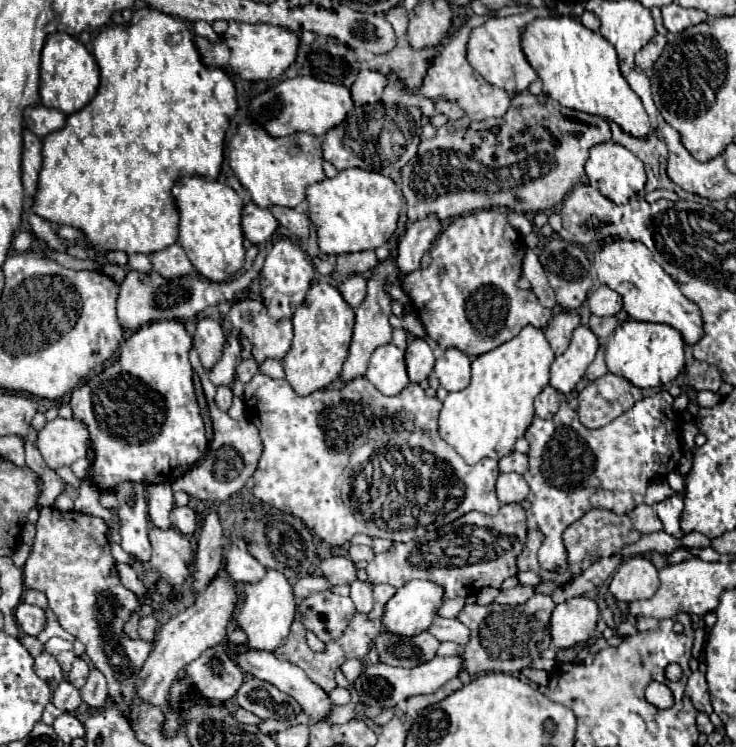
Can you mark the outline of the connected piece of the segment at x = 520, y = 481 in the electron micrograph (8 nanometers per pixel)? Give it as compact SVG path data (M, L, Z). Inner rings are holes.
M500 474L496 480L496 496L502 504L522 502L528 496L528 484L520 474Z

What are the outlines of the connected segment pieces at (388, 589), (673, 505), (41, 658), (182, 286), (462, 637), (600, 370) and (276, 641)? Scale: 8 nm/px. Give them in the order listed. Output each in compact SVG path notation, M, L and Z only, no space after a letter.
M378 584L378 586L374 586L374 608L370 610L368 618L370 618L370 620L380 618L382 612L384 612L386 602L388 602L394 594L396 594L396 588L390 586L390 584Z
M672 494L668 496L666 500L654 504L656 508L656 514L660 516L662 524L664 524L664 532L680 538L684 536L682 530L680 530L680 514L682 514L682 508L684 508L684 502L680 498L680 494Z
M42 652L34 658L34 672L46 682L62 682L64 680L64 672L62 672L60 664L48 652Z
M262 246L250 272L246 272L240 278L230 280L230 282L210 282L210 280L198 278L198 276L182 276L182 278L166 280L154 270L150 274L130 270L124 278L124 282L120 284L120 294L118 294L118 302L116 302L118 320L124 330L138 330L140 326L154 322L154 320L170 320L170 318L186 320L192 316L196 318L202 310L206 310L210 306L218 306L222 300L232 300L238 292L248 290L250 282L259 275L267 253L268 248Z
M434 618L434 624L428 628L430 634L434 634L440 642L456 642L466 644L470 640L470 628L466 628L458 618Z
M600 344L594 362L592 362L592 364L588 366L588 370L586 370L586 378L588 378L590 382L594 382L596 378L604 376L606 372L608 372L608 368L606 368L606 362L604 362L604 344Z
M268 570L260 582L244 586L242 602L236 612L236 622L238 628L246 630L250 646L274 652L274 648L286 644L290 624L294 622L294 614L296 614L296 602L288 578L278 570Z

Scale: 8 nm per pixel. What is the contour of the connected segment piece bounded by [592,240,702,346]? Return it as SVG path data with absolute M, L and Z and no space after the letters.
M612 240L594 252L592 266L598 282L616 290L622 296L624 310L630 318L642 322L664 322L682 332L686 344L696 344L702 338L702 316L700 308L690 302L678 288L678 284L662 270L652 258L652 252L634 240Z

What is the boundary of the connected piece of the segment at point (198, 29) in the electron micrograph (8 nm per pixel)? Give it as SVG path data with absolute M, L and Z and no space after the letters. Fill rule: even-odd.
M198 20L198 22L192 22L190 24L192 26L192 30L196 32L196 34L200 34L200 36L206 36L208 40L218 40L218 34L212 30L212 26L208 24L208 22L204 22L204 20Z

